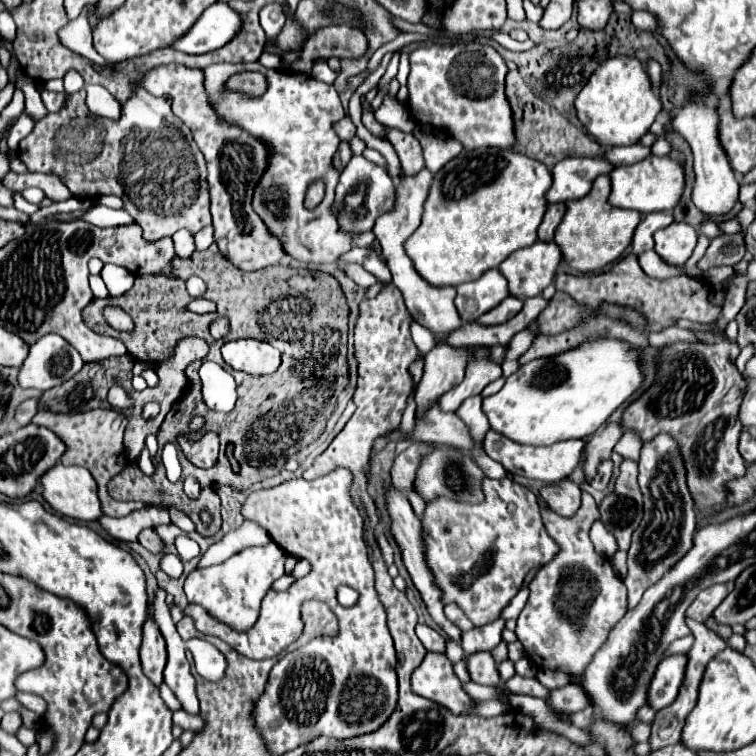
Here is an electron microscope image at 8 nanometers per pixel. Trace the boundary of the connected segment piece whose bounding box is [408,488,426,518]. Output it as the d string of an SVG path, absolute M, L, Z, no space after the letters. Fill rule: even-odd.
M412 488L410 490L410 494L408 494L408 502L412 504L412 510L414 510L414 514L418 516L418 518L422 518L422 514L424 514L424 500L418 496L418 492Z

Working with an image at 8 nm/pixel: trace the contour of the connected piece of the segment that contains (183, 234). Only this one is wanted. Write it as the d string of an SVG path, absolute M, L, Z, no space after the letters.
M178 230L172 236L172 242L174 242L176 256L180 256L180 258L190 258L190 254L194 254L194 250L196 250L194 238L192 238L192 234L188 230Z

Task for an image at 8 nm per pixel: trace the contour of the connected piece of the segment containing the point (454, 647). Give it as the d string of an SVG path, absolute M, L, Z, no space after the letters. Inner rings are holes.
M448 640L448 642L446 642L446 656L448 656L452 662L460 662L462 656L464 656L464 650L462 650L462 646L460 646L458 642Z

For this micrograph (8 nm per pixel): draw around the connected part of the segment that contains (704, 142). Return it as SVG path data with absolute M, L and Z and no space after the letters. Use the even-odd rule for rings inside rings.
M692 100L688 106L684 106L674 118L672 128L682 134L694 154L694 188L692 188L692 202L694 206L706 214L706 216L726 216L734 204L738 202L738 180L734 176L734 170L730 168L730 162L718 142L718 114L716 106L708 104L706 100Z

